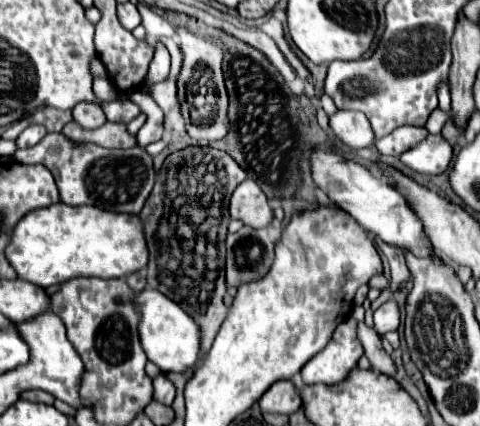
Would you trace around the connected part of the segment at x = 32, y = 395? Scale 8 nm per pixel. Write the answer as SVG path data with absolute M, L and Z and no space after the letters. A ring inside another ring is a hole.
M29 389L29 391L23 391L19 399L27 399L27 401L39 401L39 403L47 403L47 405L53 405L55 397L49 395L47 391L41 391L41 389Z

